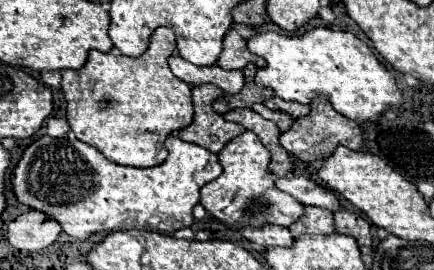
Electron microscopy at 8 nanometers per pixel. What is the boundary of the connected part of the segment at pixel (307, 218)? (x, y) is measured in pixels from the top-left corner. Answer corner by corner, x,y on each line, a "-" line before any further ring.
304,207
304,215
290,225
290,233
292,237
298,237
302,233
322,233
328,235
334,231
334,219
332,213
328,209
320,209
320,207

